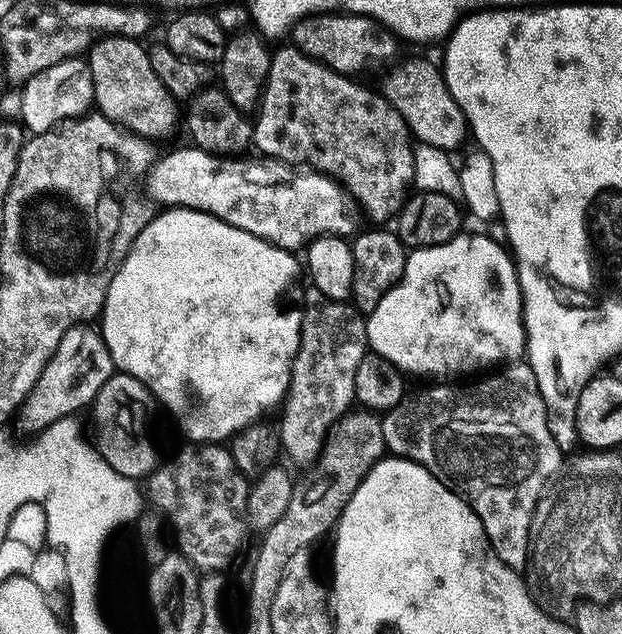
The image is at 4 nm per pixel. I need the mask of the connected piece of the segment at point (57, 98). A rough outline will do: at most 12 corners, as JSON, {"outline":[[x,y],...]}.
{"outline":[[83,56],[24,82],[19,120],[32,135],[83,117],[94,83]]}

